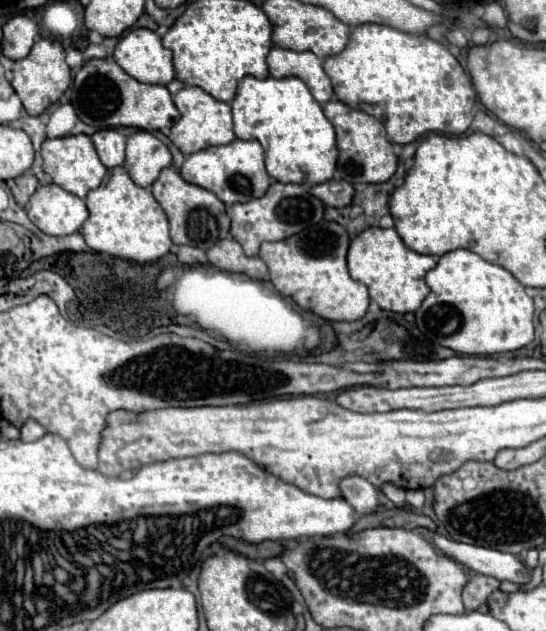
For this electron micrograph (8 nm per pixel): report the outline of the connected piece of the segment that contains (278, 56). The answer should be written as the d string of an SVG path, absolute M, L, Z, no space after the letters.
M275 46L267 56L267 66L273 78L301 78L319 104L327 104L333 98L333 84L323 72L323 62L313 52L293 52Z

